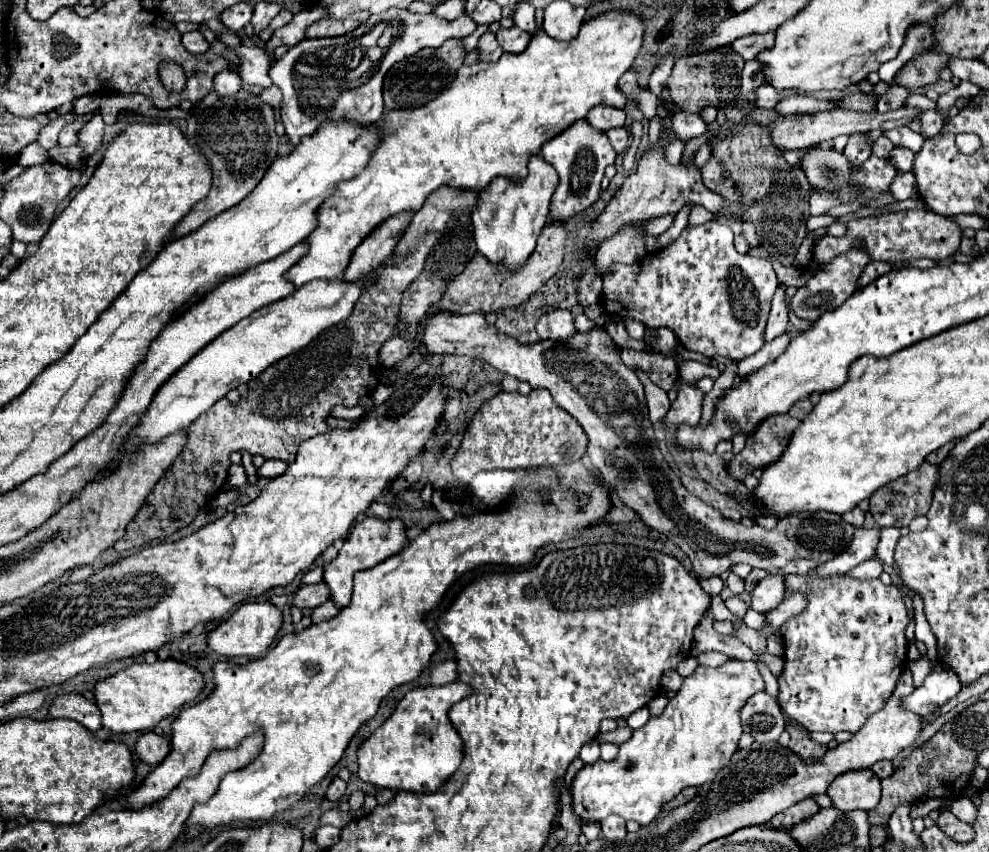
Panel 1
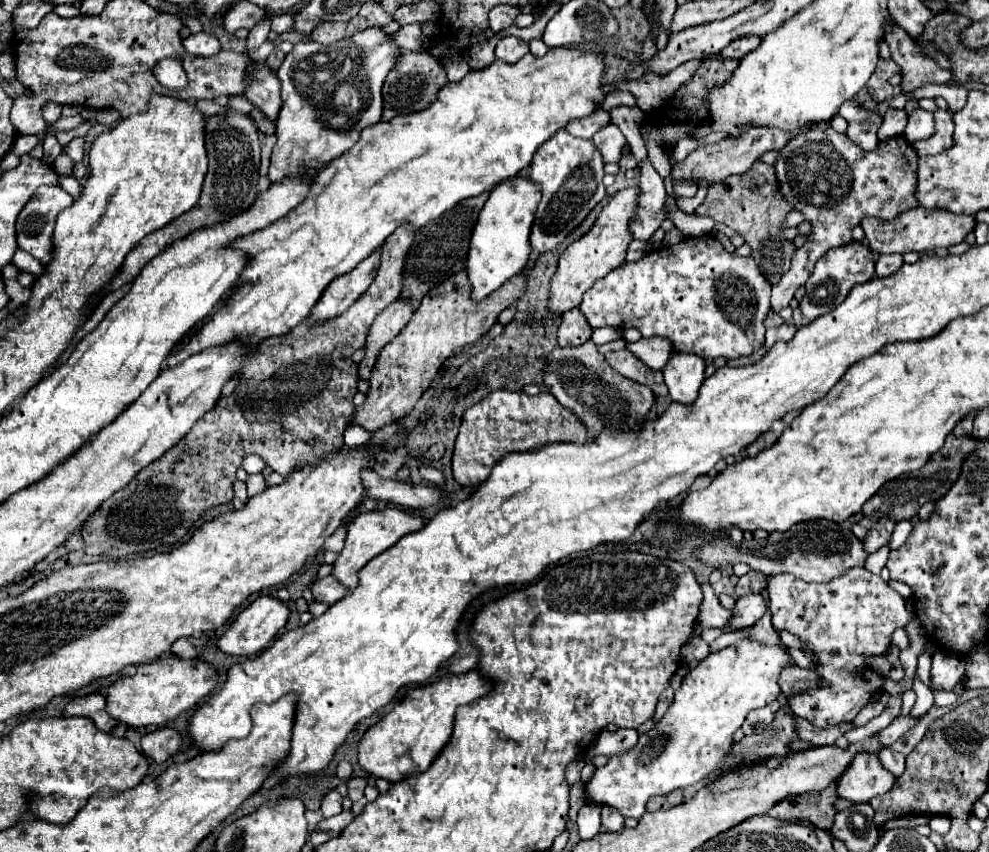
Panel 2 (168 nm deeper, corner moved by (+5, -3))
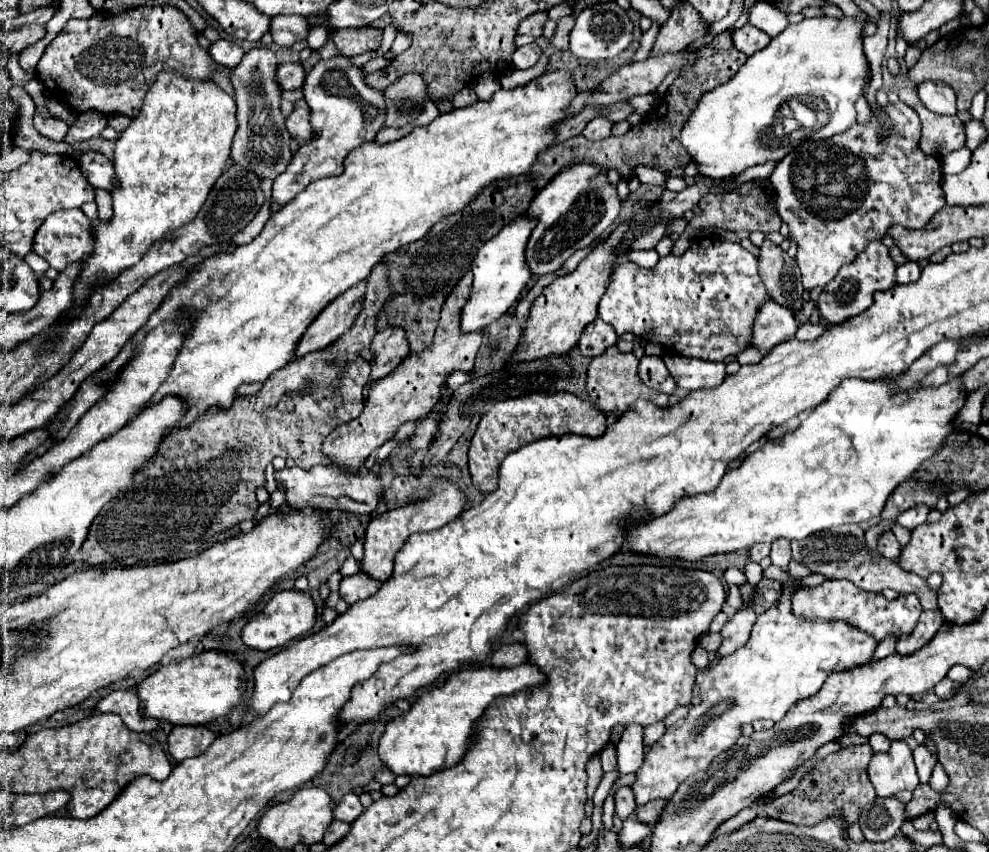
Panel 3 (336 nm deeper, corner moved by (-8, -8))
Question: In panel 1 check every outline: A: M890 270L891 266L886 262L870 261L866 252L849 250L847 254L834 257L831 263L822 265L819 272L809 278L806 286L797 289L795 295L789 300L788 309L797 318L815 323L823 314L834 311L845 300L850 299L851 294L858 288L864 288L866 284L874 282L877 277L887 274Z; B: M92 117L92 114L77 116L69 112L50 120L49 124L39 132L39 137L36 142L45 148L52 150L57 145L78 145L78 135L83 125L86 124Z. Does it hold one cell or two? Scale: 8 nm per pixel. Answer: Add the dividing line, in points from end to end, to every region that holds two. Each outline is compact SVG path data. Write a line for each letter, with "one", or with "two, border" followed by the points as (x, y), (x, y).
A: two, border (869, 260), (856, 280), (857, 289)
B: two, border (78, 116), (59, 134), (58, 140), (60, 144)

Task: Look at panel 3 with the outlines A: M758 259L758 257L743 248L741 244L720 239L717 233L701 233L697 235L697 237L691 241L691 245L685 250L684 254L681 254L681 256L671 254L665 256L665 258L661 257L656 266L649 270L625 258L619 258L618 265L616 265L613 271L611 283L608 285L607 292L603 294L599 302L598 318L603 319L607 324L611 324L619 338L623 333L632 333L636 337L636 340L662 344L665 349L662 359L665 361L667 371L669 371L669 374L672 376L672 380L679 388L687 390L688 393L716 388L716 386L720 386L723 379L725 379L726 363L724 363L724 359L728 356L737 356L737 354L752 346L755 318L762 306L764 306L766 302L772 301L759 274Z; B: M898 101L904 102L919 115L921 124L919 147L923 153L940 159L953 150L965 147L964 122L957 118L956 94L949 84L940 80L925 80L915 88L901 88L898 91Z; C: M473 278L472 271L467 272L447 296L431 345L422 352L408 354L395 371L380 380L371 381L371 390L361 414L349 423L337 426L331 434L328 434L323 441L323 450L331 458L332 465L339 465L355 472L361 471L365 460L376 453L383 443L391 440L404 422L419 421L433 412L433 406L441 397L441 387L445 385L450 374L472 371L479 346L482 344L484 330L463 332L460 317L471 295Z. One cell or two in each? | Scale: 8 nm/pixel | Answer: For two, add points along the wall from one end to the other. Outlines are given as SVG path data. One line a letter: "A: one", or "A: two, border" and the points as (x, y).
A: two, border (665, 352), (677, 352), (709, 362), (723, 361)
B: two, border (915, 88), (918, 98), (928, 108), (943, 114), (955, 115)
C: one

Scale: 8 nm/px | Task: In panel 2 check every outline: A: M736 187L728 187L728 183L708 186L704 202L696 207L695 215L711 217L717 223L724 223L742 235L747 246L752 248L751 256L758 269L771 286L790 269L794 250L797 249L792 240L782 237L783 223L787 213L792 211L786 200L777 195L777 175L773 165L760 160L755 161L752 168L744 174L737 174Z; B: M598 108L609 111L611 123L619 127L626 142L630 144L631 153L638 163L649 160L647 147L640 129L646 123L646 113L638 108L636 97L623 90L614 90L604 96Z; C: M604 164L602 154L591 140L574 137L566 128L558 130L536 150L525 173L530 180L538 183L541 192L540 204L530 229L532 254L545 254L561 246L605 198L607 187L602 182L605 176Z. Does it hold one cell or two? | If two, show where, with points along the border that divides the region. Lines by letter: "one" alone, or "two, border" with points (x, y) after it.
A: one
B: two, border (636, 106), (620, 105), (613, 107), (609, 112)
C: one

